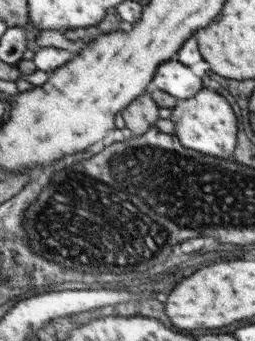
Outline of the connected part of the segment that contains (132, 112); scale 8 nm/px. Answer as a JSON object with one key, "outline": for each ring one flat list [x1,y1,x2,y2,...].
{"outline":[[145,94,124,108,122,117,133,135,141,136,157,124,160,119,159,108,151,94]]}

